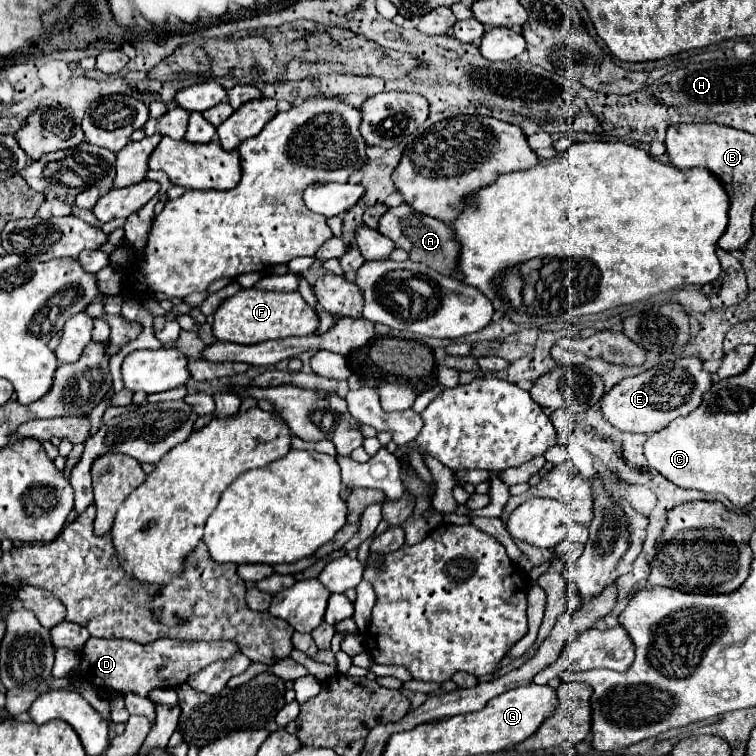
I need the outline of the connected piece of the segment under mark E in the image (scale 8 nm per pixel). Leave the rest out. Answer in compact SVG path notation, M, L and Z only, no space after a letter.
M682 357L616 383L616 387L602 397L602 413L620 431L654 435L672 419L690 415L702 403L702 397L710 391L712 383L712 373L704 369L698 357Z

